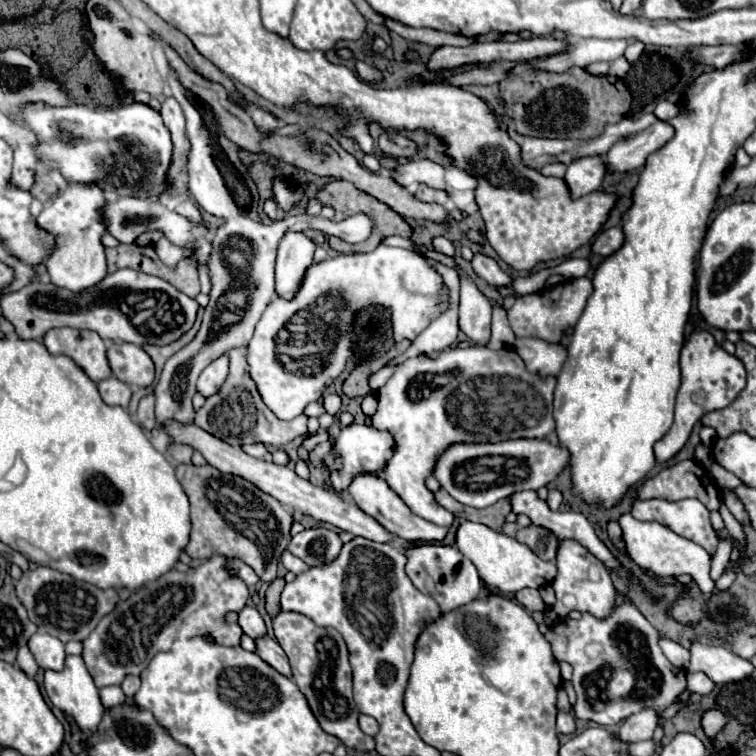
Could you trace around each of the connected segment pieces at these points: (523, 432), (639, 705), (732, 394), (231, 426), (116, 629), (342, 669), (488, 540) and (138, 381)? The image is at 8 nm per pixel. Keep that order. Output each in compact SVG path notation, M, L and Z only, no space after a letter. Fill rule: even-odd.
M488 347L444 349L436 357L418 355L404 361L396 369L396 373L386 381L386 385L376 391L378 411L372 417L372 427L378 431L388 431L394 439L394 453L384 465L386 483L402 497L402 501L410 507L412 513L436 525L450 527L454 515L442 505L438 505L434 493L426 487L426 479L434 473L438 457L452 443L498 443L520 437L538 437L538 439L546 437L554 429L554 417L552 417L554 387L556 377L540 377L536 373L528 373L524 361L512 347L502 347L498 351L492 351Z
M618 595L614 609L604 619L598 619L592 613L582 613L580 619L562 619L562 623L556 623L546 631L546 639L552 645L556 659L570 663L574 669L572 687L578 695L574 715L578 719L594 721L598 725L616 725L644 707L664 711L674 703L676 695L686 689L686 671L666 659L660 649L660 631L636 609L628 595Z
M700 325L692 329L690 337L686 339L686 343L682 347L680 367L682 367L682 385L680 385L678 397L676 397L676 417L674 417L674 423L668 429L668 433L662 439L658 439L656 445L654 445L654 453L656 453L658 461L672 459L684 447L684 443L688 441L688 435L690 435L692 427L706 413L728 407L740 395L740 391L746 387L744 363L738 357L728 355L716 343L712 333L708 333Z
M234 347L230 349L230 373L220 391L212 397L206 399L206 403L196 411L194 423L202 427L204 431L220 437L222 441L230 445L244 445L244 443L264 443L264 445L274 445L282 447L288 441L306 435L306 423L308 417L300 415L292 421L282 421L278 419L262 401L258 387L254 379L250 377L250 365L248 365L248 347Z
M212 555L210 559L206 559L206 563L190 567L188 571L172 569L162 577L158 577L156 581L136 589L124 603L118 603L118 607L98 623L92 635L82 641L82 659L96 687L106 687L106 685L120 685L126 675L140 675L152 661L152 657L160 651L170 651L176 639L210 635L220 645L238 645L242 629L238 625L228 623L226 615L230 611L240 611L249 597L250 592L246 583L238 577L236 569L228 565L228 557L224 555Z
M280 611L272 619L274 637L288 655L292 667L292 679L298 689L304 693L308 707L312 709L320 727L338 737L342 745L356 749L356 751L374 751L374 739L364 735L358 727L358 705L352 699L352 669L348 661L348 649L344 637L336 629L318 627L312 619L294 613L294 611ZM300 655L308 657L310 663L300 663Z
M462 521L456 531L456 547L472 559L484 583L500 589L502 593L516 593L524 587L544 587L556 577L556 565L540 559L528 545L518 543L514 537L492 531L482 523Z
M114 341L108 347L108 361L114 377L136 387L148 387L154 381L154 363L142 347Z

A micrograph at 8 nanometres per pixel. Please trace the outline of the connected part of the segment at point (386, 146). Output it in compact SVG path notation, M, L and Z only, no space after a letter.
M384 131L378 139L378 149L384 153L384 155L392 155L392 157L416 157L418 155L418 145L404 137L400 131Z

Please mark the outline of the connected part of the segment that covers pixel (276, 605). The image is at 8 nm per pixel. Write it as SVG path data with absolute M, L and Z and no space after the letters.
M276 577L276 579L268 585L268 589L266 589L264 601L266 601L266 611L268 611L270 617L274 617L274 615L280 611L280 591L282 591L282 587L284 587L284 579Z

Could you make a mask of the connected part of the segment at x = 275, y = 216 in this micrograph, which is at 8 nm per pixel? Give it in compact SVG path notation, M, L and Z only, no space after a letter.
M266 199L264 205L262 205L262 209L264 209L264 215L268 219L272 219L272 221L280 221L282 219L282 213L280 213L280 209L278 209L278 205L276 205L274 199Z

